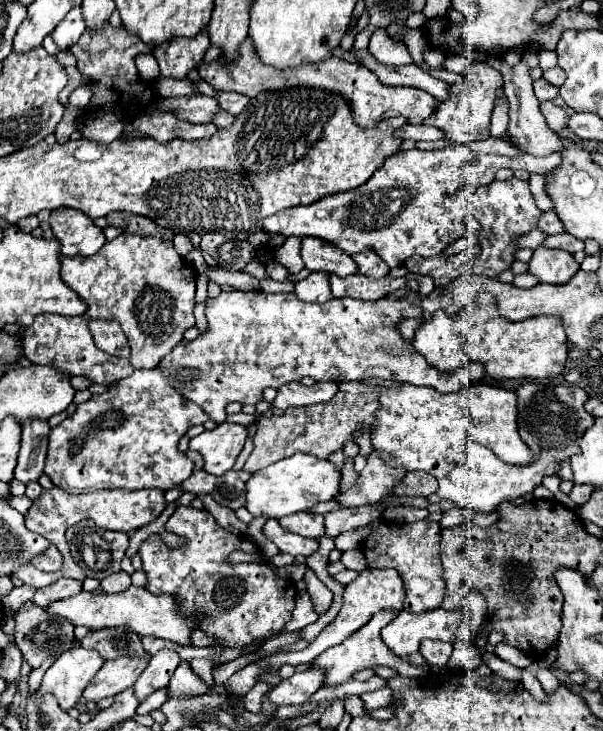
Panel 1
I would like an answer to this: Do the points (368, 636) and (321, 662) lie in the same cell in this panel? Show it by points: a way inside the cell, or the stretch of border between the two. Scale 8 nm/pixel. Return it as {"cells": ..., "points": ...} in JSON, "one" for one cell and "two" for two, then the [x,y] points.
{"cells":"one","points":[[341,659]]}

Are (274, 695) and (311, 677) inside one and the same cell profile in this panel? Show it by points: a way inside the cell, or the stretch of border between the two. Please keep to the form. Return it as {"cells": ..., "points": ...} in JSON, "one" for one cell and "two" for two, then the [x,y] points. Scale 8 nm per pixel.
{"cells":"one","points":[[304,683]]}

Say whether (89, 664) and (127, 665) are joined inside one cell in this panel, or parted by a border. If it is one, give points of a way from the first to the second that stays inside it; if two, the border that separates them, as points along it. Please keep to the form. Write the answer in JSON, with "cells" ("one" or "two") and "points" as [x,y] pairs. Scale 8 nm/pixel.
{"cells":"two","points":[[82,698],[86,686],[98,673],[98,670],[102,669],[105,661]]}

